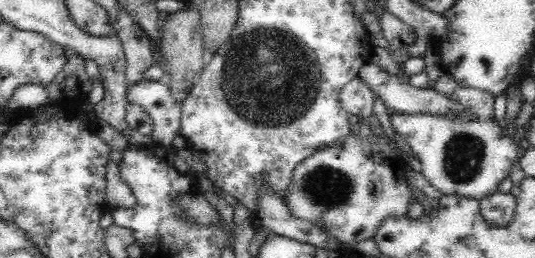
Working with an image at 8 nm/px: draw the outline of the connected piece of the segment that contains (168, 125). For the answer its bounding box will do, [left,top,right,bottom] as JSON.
[126,81,181,149]

